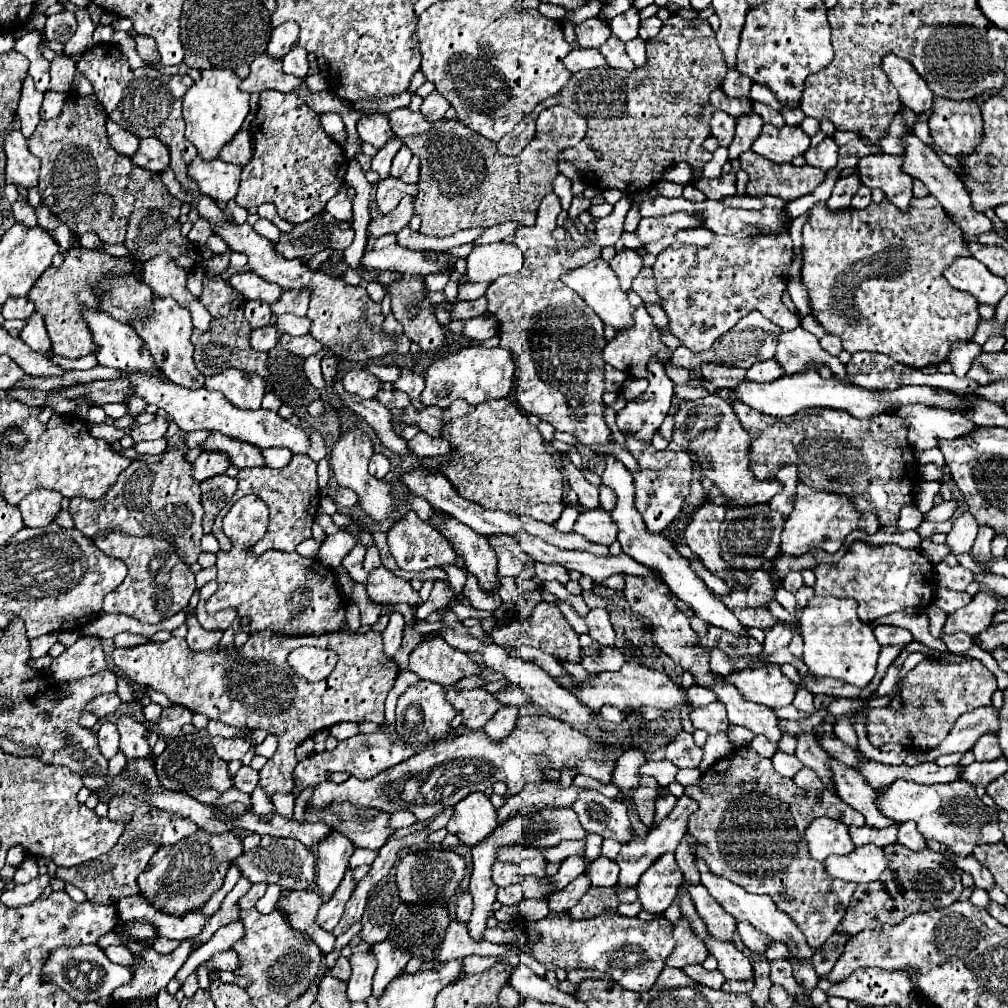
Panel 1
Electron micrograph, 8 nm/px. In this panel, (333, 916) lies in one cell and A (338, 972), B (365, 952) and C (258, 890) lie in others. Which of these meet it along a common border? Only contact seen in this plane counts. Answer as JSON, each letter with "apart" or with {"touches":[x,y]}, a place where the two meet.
{"A":"apart","B":"apart","C":"apart"}

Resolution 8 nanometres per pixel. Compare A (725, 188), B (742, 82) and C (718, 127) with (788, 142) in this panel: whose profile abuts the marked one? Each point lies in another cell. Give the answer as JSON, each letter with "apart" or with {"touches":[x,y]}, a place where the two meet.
{"A":"apart","B":"apart","C":"apart"}

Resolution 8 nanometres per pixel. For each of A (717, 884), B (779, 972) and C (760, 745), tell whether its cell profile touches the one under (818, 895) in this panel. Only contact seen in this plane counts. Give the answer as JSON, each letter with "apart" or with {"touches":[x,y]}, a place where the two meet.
{"A":{"touches":[751,892]},"B":"apart","C":{"touches":[759,753]}}

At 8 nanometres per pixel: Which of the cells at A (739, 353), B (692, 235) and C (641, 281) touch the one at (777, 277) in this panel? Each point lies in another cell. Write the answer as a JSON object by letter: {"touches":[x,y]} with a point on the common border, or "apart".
{"A":{"touches":[732,328]},"B":{"touches":[695,244]},"C":{"touches":[654,285]}}

